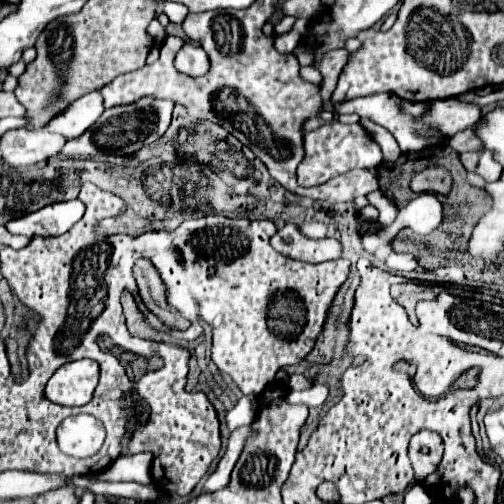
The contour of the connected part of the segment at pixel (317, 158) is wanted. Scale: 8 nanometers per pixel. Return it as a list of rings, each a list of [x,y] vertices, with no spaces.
[[[324,124],[318,130],[304,134],[304,148],[306,148],[306,156],[298,166],[298,184],[300,186],[318,186],[348,170],[376,168],[382,162],[380,146],[360,126]]]

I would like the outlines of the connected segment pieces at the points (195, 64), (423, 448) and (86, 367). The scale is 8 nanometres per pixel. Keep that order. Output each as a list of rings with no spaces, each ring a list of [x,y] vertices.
[[[184,44],[176,54],[174,66],[186,76],[204,76],[210,70],[210,60],[198,44]]]
[[[420,430],[410,440],[408,456],[416,476],[416,484],[421,484],[424,479],[433,473],[442,459],[444,445],[442,438],[428,430]]]
[[[90,358],[66,362],[66,366],[60,366],[48,380],[44,394],[48,400],[62,406],[84,406],[90,402],[98,378],[98,362]]]

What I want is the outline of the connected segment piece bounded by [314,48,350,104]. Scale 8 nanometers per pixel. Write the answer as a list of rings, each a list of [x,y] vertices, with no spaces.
[[[338,48],[338,50],[328,50],[324,56],[322,56],[322,62],[318,62],[318,66],[314,66],[320,74],[322,74],[322,84],[318,86],[320,94],[322,94],[322,102],[328,104],[330,102],[330,96],[336,88],[336,82],[338,82],[338,76],[344,68],[344,64],[348,62],[348,50],[344,48]]]

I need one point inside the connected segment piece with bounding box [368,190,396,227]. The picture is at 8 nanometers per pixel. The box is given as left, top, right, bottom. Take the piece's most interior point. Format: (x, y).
(387, 211)

